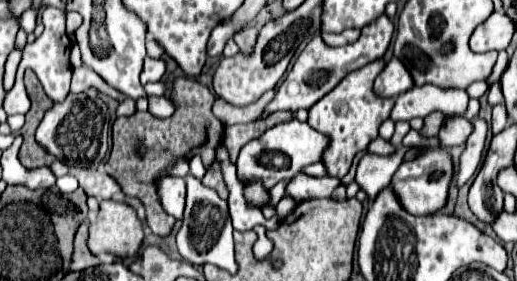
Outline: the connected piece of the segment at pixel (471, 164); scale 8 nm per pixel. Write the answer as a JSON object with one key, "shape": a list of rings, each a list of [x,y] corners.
{"shape":[[[477,117],[473,123],[473,133],[467,139],[465,151],[461,155],[461,163],[459,169],[455,173],[455,181],[459,185],[463,185],[471,175],[475,175],[479,171],[479,167],[483,165],[483,153],[485,153],[485,141],[487,141],[487,133],[489,133],[489,125],[485,119]]]}

